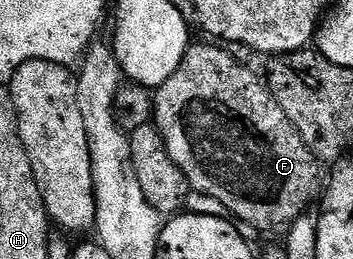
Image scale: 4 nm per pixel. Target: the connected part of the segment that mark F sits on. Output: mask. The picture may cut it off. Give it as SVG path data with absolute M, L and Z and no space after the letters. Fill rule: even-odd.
M195 42L188 48L176 73L153 92L152 122L164 137L168 157L176 161L193 190L216 197L238 223L252 225L259 233L286 233L299 217L311 210L313 203L315 206L324 187L323 168L307 149L296 125L288 121L288 113L280 109L269 86L259 76L258 80L236 56L229 55L225 46L205 42Z

